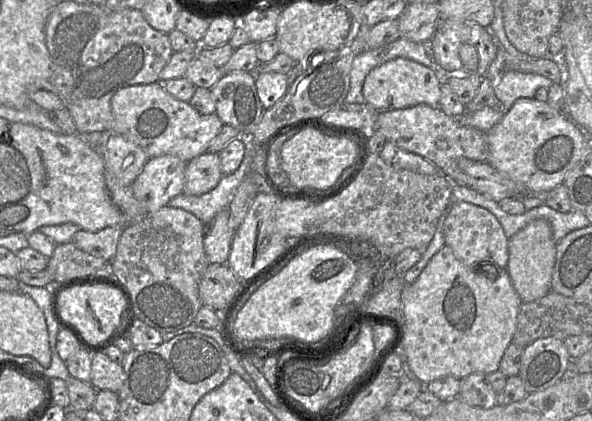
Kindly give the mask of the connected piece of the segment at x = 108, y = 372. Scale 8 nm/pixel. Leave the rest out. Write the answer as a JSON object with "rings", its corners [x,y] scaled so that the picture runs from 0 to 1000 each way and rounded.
{"rings":[[[176,836],[155,841],[152,912],[162,926],[201,931],[211,903],[208,869]]]}

